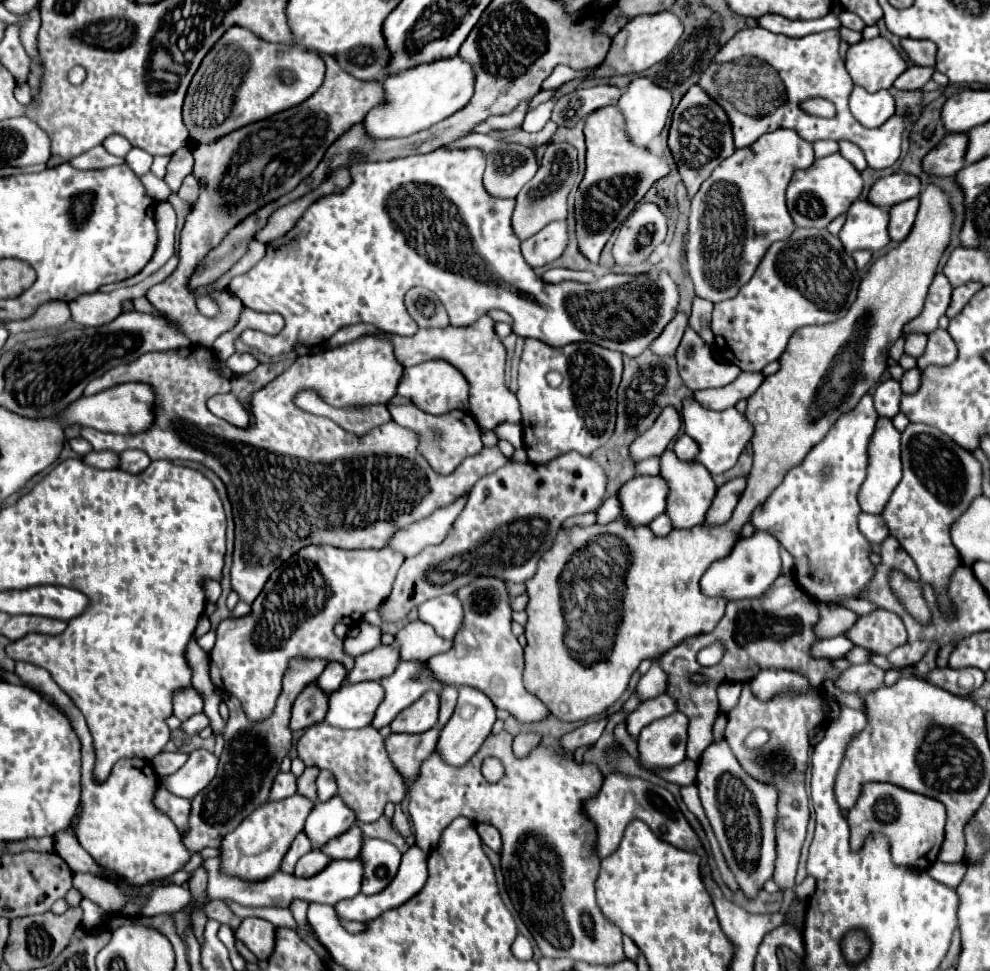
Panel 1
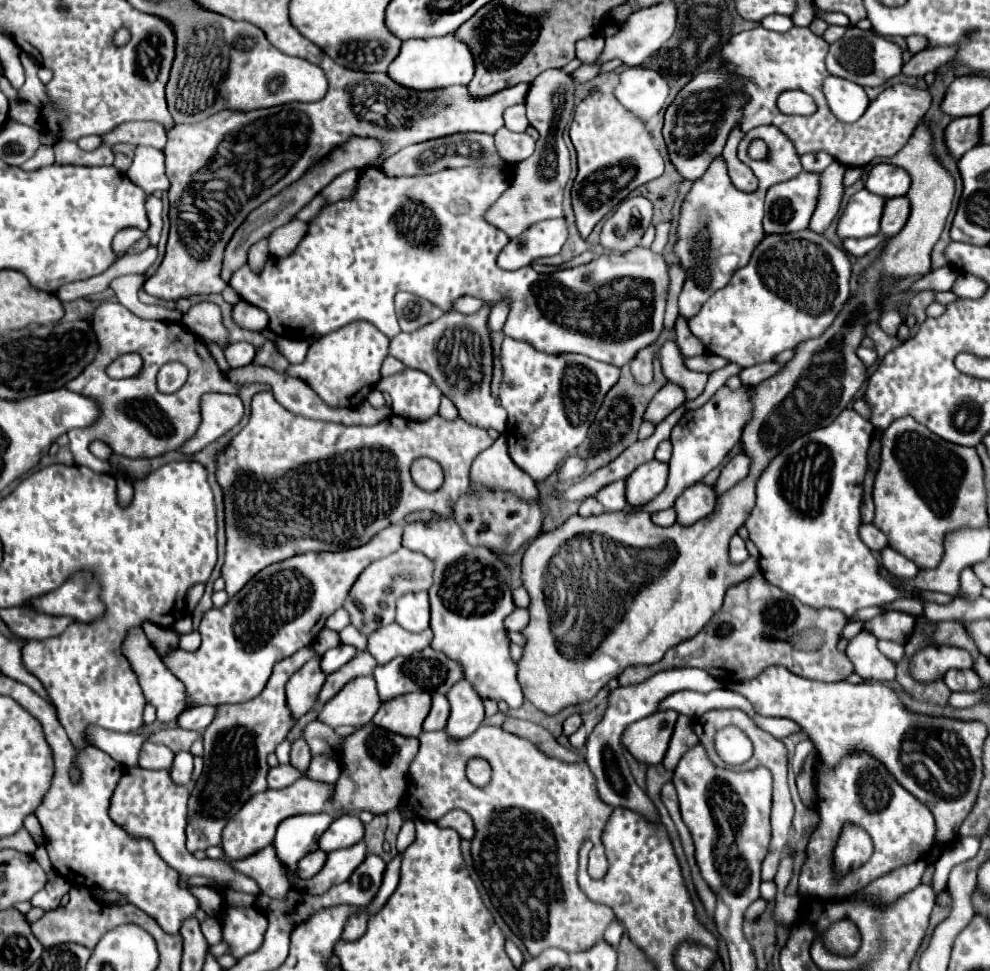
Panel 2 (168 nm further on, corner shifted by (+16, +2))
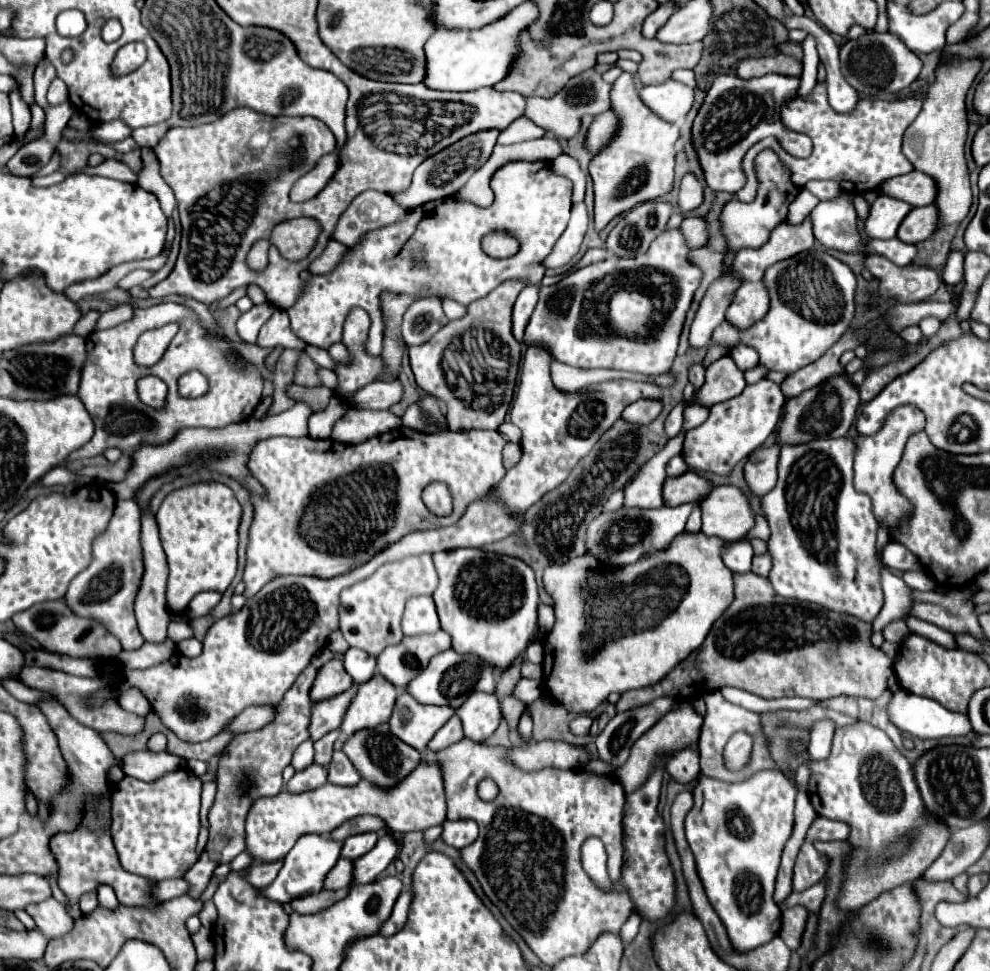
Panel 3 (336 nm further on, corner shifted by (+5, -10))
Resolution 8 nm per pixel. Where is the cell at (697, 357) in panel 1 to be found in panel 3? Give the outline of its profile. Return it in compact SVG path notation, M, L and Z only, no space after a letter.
M689 405L683 412L683 430L691 430L703 424L709 416L709 408L700 405Z

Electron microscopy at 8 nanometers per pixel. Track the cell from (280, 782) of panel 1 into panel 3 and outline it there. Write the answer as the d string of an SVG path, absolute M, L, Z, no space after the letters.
M311 764L305 770L295 772L295 776L285 784L285 790L289 792L307 792L323 786L327 782L327 766Z

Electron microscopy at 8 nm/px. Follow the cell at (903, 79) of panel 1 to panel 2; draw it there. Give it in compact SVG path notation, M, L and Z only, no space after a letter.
M926 48L918 54L914 54L904 66L902 66L902 74L904 76L914 76L914 78L922 78L928 72L934 72L936 68L940 68L942 64L948 62L948 58L952 58L956 50L952 48Z

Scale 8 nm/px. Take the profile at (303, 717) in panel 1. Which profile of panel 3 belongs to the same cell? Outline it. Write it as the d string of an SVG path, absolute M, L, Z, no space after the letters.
M333 658L317 672L315 684L311 688L311 702L327 700L335 694L349 690L351 686L353 686L353 682L351 682L351 676L343 668L343 660Z

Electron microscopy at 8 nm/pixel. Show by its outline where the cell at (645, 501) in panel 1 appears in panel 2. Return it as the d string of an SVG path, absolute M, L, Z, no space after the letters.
M652 460L638 466L626 478L626 506L640 508L648 504L664 490L666 478L668 478L668 466L662 462Z

